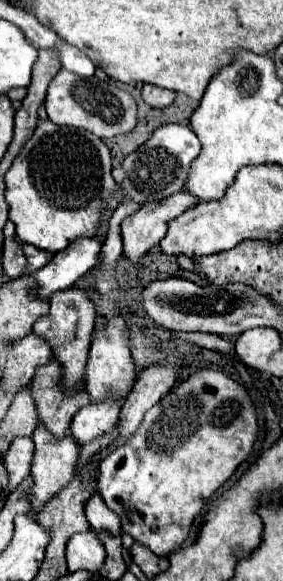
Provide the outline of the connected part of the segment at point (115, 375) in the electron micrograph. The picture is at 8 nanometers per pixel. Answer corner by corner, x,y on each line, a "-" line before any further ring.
113,316
109,324
99,330
91,342
87,370
85,370
85,384
91,400
105,400
111,396
125,398
135,382
135,366
131,360
129,350
129,330
123,316

